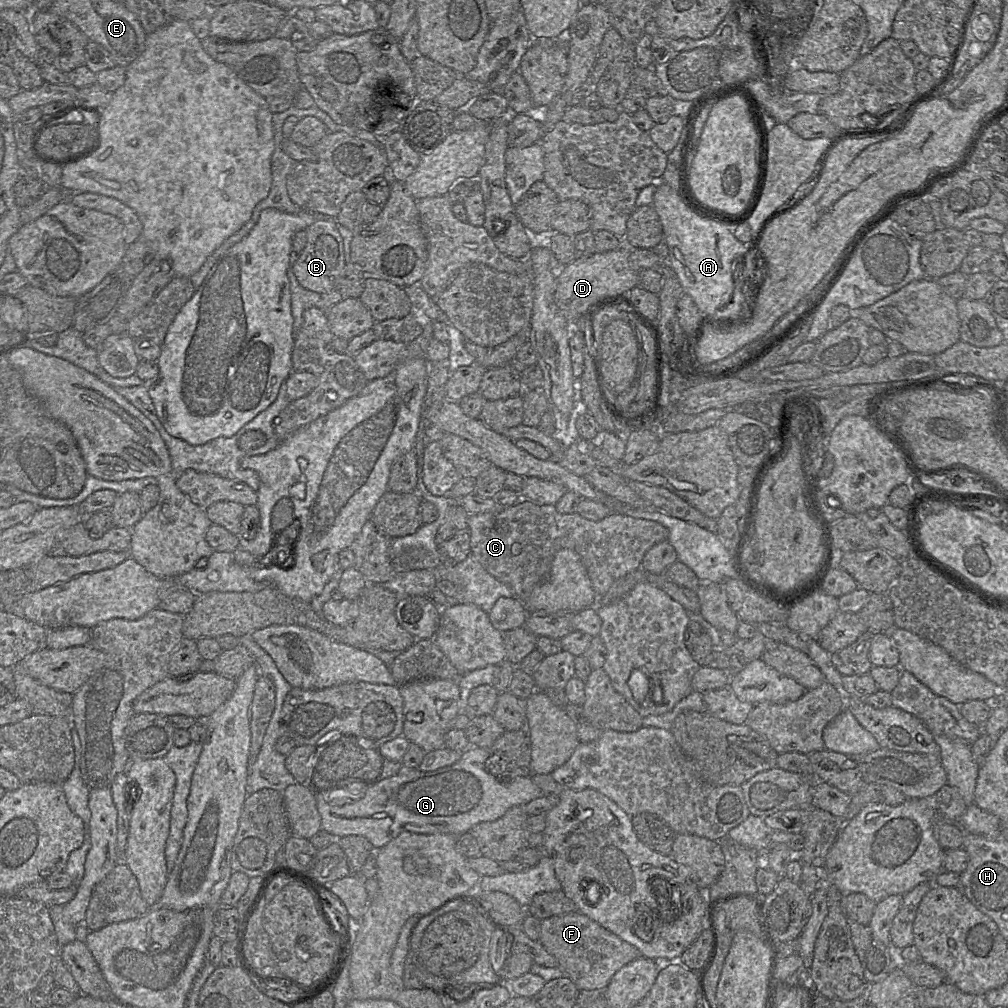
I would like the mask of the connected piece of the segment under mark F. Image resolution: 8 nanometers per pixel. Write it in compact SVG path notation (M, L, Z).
M580 912L554 915L541 920L540 943L553 955L559 968L579 990L603 990L613 975L640 956L639 950Z

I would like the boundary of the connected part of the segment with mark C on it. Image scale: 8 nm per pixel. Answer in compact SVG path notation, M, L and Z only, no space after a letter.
M520 500L513 506L496 512L469 514L470 550L485 570L497 580L507 585L522 603L533 589L544 582L551 570L555 554L561 549L571 549L582 559L597 598L603 596L611 585L642 566L645 553L654 545L667 540L666 527L652 520L633 518L619 512L612 512L599 521L583 518L577 512L561 514L555 505L540 505L529 500Z

